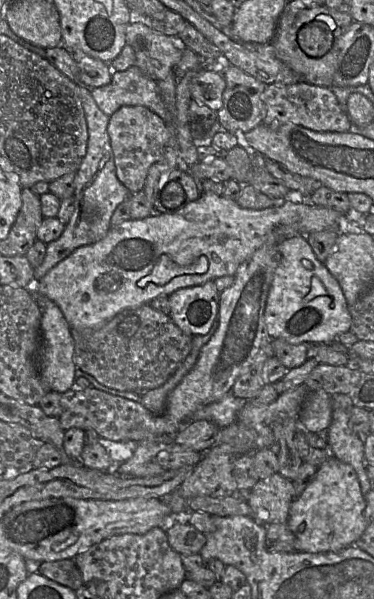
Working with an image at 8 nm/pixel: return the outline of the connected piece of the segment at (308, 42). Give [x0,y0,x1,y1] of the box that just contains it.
[298,20,333,57]

